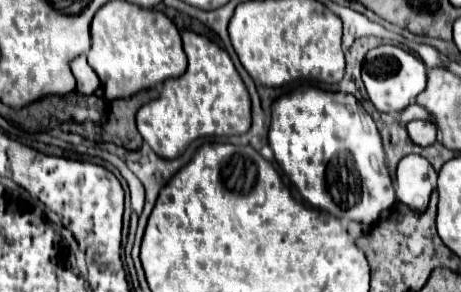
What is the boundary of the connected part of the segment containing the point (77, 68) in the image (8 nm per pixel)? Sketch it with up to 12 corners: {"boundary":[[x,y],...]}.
{"boundary":[[85,55],[71,61],[77,93],[91,95],[99,87],[97,73]]}

